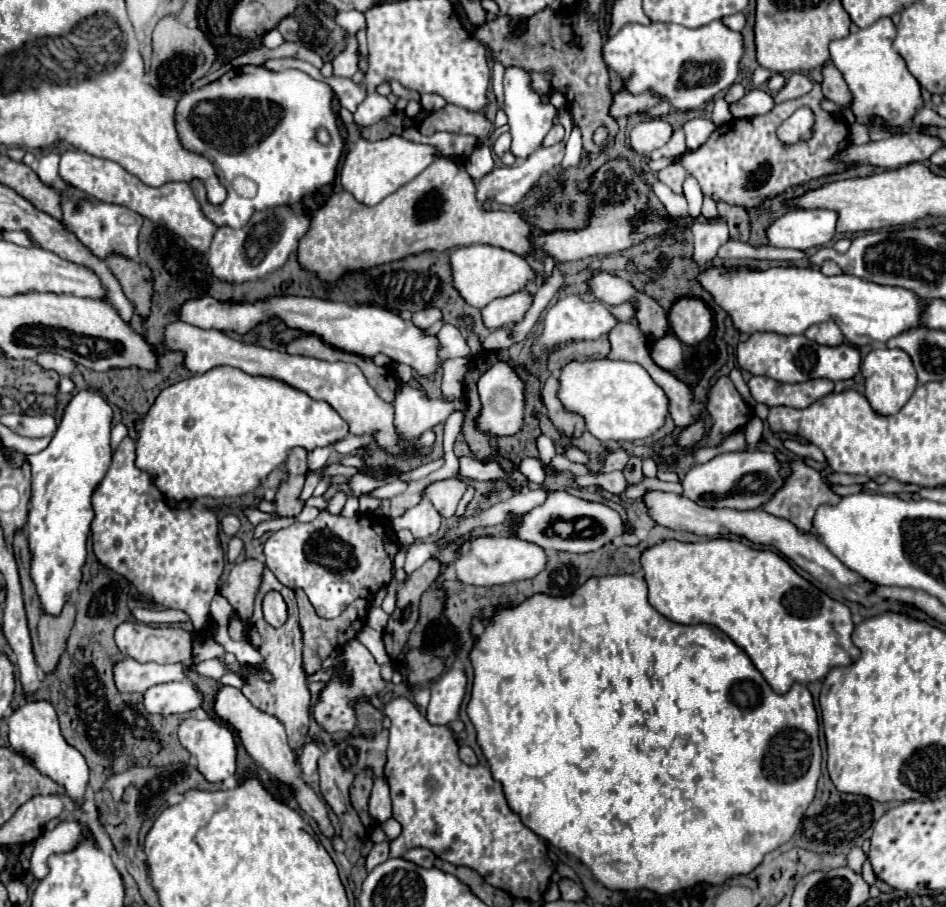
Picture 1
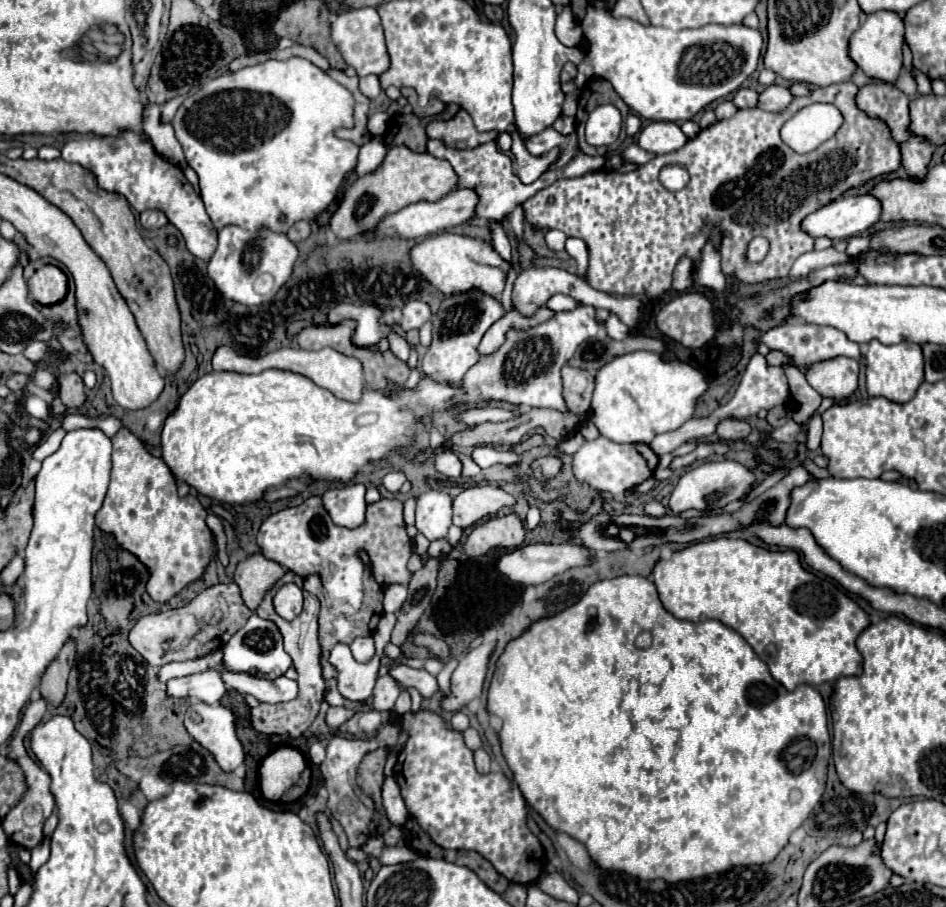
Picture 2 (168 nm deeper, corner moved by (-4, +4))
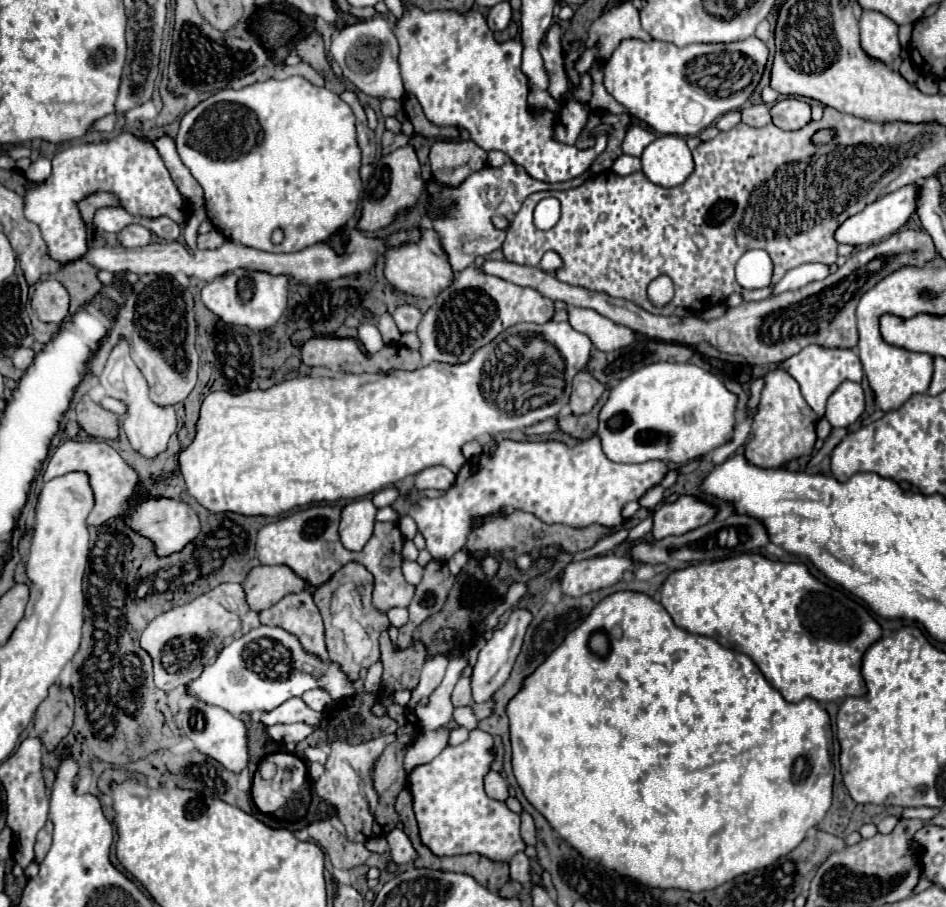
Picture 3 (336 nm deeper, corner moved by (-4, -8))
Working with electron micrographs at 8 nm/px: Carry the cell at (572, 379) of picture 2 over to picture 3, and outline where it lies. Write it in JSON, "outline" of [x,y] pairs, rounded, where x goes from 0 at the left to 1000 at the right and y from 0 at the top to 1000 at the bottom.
{"outline":[[[612,410],[606,417],[606,430],[604,430],[604,441],[601,441],[604,454],[608,459],[625,454],[627,448],[637,437],[637,432],[640,432],[640,426],[633,423],[623,410]]]}

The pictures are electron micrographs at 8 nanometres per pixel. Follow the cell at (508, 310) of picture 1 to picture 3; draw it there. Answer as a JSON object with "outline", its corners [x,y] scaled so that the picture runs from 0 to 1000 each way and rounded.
{"outline":[[[601,340],[601,357],[614,366],[621,368],[623,375],[631,386],[646,388],[654,386],[659,381],[665,381],[671,373],[669,364],[650,357],[648,353],[631,346],[623,340]]]}

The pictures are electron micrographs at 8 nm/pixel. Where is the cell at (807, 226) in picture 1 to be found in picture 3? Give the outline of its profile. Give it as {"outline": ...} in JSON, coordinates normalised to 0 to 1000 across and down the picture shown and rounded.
{"outline":[[[961,203],[955,205],[938,216],[931,216],[929,221],[921,223],[916,229],[912,229],[908,236],[897,238],[891,247],[887,247],[887,251],[883,254],[883,265],[887,269],[900,269],[900,271],[912,271],[912,269],[925,269],[938,260],[942,260],[944,256],[948,256],[959,243],[961,238],[969,232],[967,227],[967,216],[969,216],[969,203]]]}

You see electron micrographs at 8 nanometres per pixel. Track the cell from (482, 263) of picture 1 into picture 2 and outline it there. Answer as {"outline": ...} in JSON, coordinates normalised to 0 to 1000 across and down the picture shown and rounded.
{"outline":[[[468,256],[439,269],[432,276],[432,284],[437,295],[470,326],[506,318],[523,329],[530,329],[530,320],[534,315],[534,307],[538,298],[538,291],[530,287],[530,282],[523,278],[521,271],[517,271],[511,265],[485,260],[479,256]]]}

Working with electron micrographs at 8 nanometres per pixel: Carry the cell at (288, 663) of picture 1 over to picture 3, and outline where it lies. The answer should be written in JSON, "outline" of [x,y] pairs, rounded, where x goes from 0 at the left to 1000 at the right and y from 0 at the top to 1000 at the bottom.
{"outline":[[[327,650],[303,655],[291,668],[278,673],[274,681],[276,688],[295,690],[314,701],[325,721],[331,721],[341,730],[346,728],[346,717],[341,708],[341,684],[335,668],[331,666]]]}

